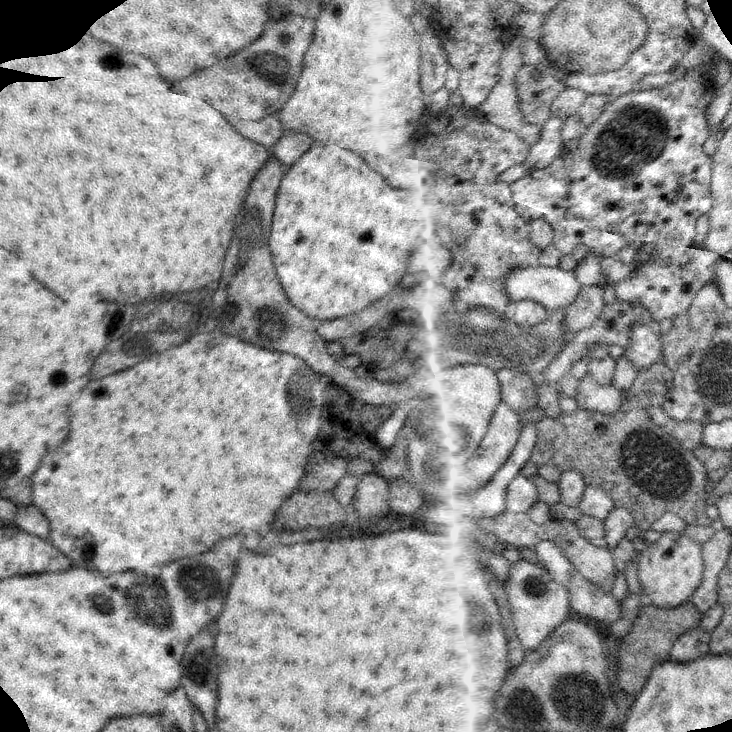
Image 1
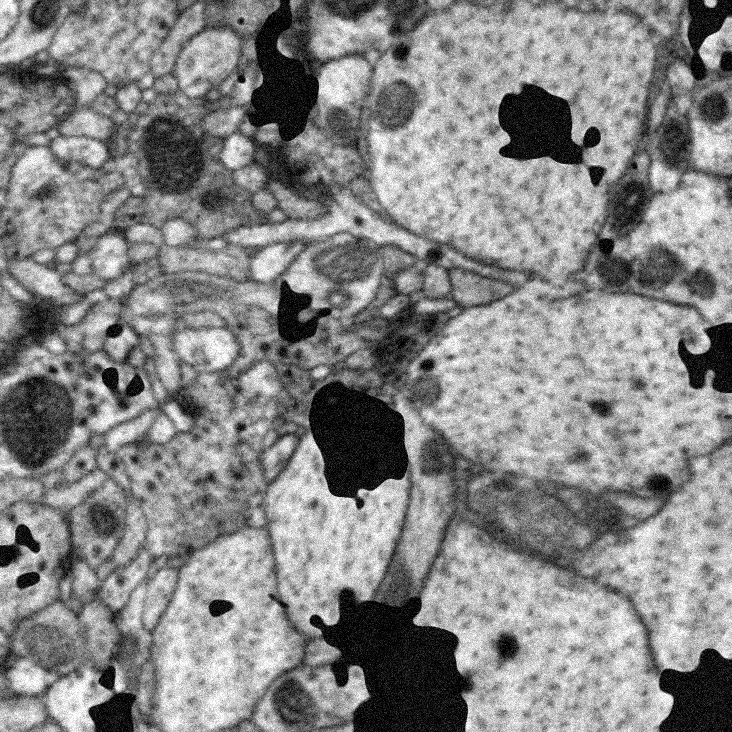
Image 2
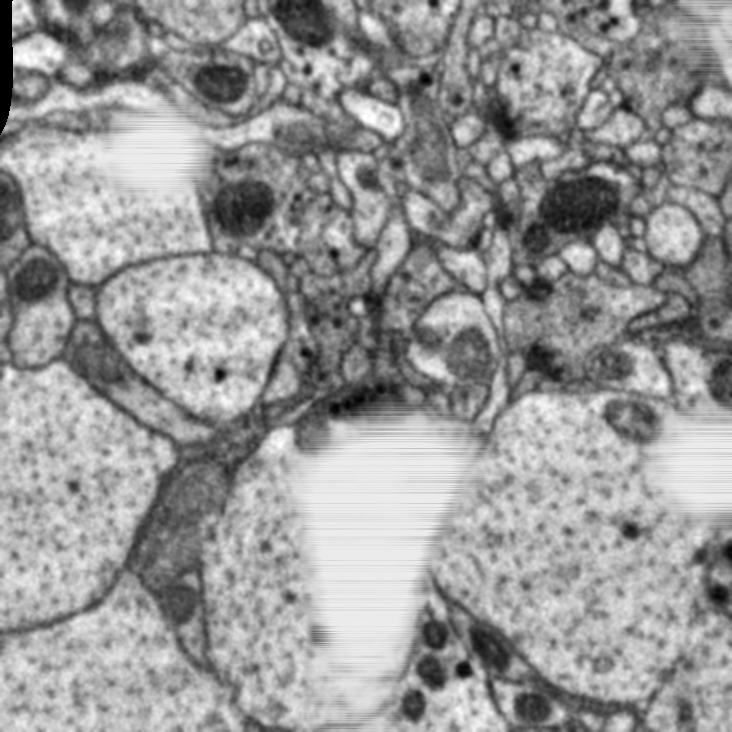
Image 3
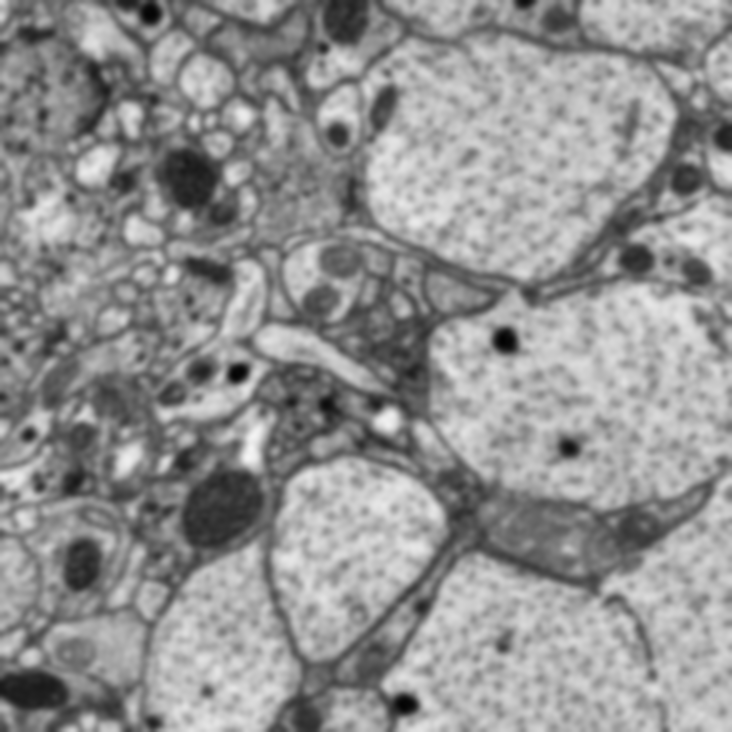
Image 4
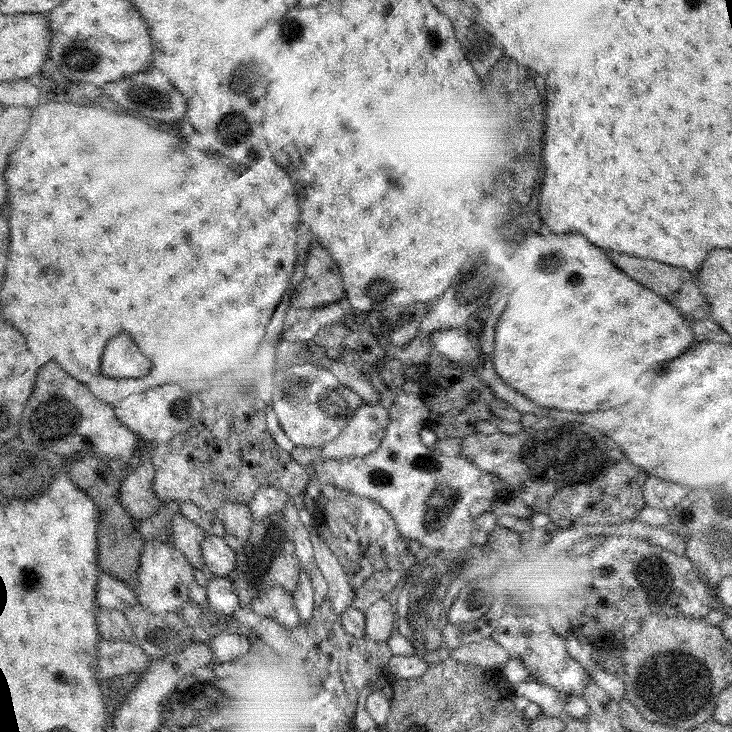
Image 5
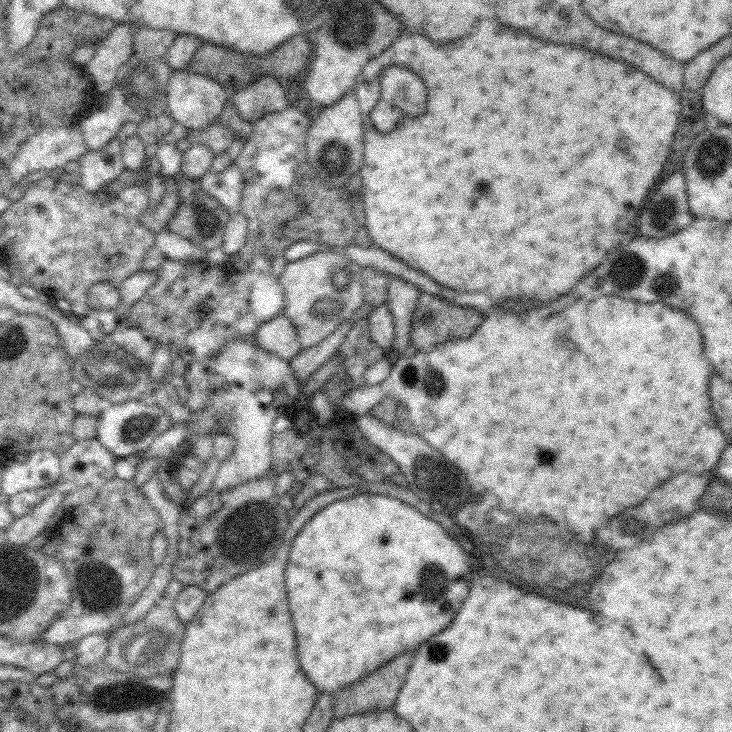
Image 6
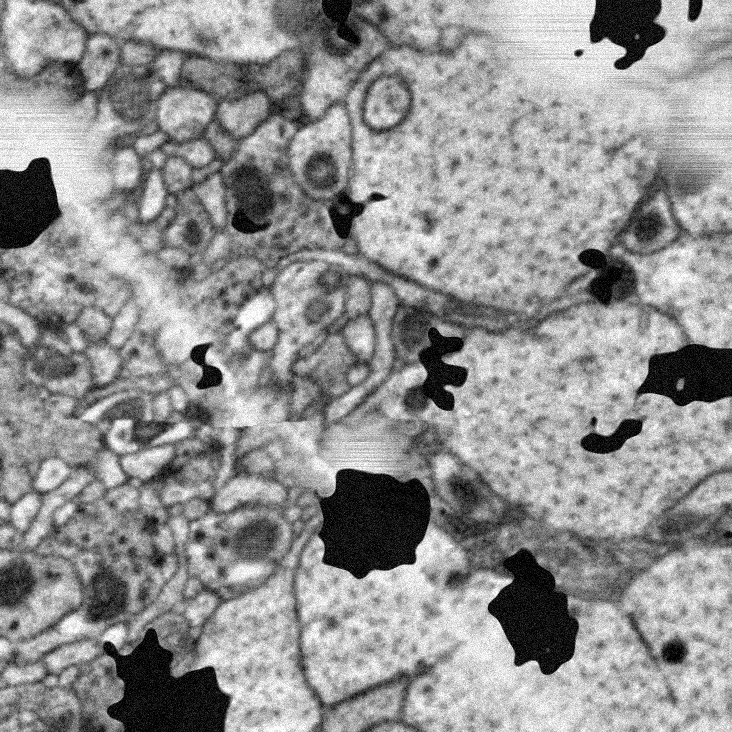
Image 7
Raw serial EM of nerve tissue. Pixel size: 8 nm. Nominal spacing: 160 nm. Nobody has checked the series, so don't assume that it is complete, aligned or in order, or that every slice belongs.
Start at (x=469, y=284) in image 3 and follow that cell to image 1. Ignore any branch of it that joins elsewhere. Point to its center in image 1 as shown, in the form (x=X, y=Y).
(x=499, y=440)

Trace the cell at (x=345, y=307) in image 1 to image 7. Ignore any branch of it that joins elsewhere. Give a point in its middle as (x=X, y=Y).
(x=380, y=597)

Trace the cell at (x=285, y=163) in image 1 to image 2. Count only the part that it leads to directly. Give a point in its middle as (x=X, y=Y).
(x=319, y=652)

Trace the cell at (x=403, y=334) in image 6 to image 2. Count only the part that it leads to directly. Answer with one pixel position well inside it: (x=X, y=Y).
(x=437, y=287)

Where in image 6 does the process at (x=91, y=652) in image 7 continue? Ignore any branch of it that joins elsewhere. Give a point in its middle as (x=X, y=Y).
(x=40, y=659)

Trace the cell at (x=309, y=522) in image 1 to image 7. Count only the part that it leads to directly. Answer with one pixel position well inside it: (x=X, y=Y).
(x=417, y=335)

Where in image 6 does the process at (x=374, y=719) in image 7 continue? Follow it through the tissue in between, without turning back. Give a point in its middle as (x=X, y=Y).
(x=378, y=693)

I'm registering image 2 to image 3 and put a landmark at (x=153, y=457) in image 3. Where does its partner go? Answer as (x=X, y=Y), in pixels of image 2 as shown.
(x=463, y=559)

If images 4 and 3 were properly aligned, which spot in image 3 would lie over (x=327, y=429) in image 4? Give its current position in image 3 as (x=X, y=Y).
(x=292, y=317)

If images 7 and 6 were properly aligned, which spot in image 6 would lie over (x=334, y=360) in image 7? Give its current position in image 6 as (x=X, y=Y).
(x=343, y=359)

